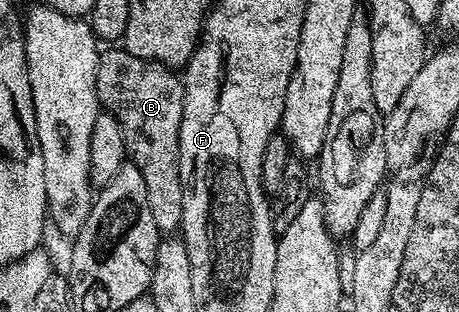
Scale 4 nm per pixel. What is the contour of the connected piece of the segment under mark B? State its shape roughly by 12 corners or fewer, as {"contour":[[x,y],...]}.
{"contour":[[122,46],[98,58],[159,233],[182,222],[184,80]]}

